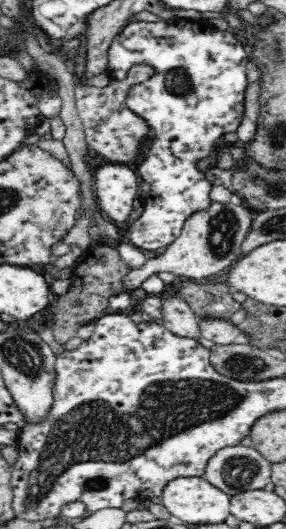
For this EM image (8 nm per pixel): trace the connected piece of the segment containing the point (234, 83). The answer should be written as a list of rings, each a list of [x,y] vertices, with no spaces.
[[[171,18],[169,20],[161,20],[158,22],[133,22],[127,24],[127,26],[119,32],[120,35],[114,39],[114,43],[110,47],[108,53],[108,70],[107,74],[113,80],[124,80],[130,69],[138,65],[146,65],[147,67],[152,67],[155,70],[154,75],[150,77],[144,83],[134,87],[132,92],[130,92],[126,99],[126,104],[134,114],[140,116],[148,123],[152,131],[152,140],[148,144],[148,153],[146,153],[146,158],[144,161],[137,164],[138,172],[144,182],[150,184],[150,194],[148,199],[145,200],[146,207],[142,211],[142,214],[138,219],[130,222],[130,244],[140,248],[147,249],[148,251],[154,251],[155,249],[160,249],[160,247],[169,246],[175,239],[178,239],[182,231],[185,219],[188,219],[194,211],[200,211],[200,209],[206,209],[210,205],[210,196],[213,186],[206,180],[205,173],[202,173],[200,169],[196,166],[196,161],[202,159],[202,157],[208,157],[210,153],[217,151],[216,139],[224,133],[230,133],[230,131],[236,131],[236,128],[240,125],[242,117],[244,115],[245,106],[245,96],[244,93],[248,86],[246,68],[250,63],[246,54],[246,49],[238,39],[235,39],[235,33],[233,30],[219,31],[214,27],[211,27],[206,20],[188,20],[181,18]]]

